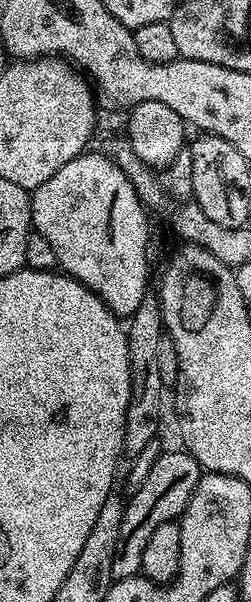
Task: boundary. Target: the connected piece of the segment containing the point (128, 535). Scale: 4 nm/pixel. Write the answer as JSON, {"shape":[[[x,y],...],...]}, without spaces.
{"shape":[[[188,451],[180,452],[162,452],[161,457],[155,459],[155,467],[147,471],[147,479],[143,479],[139,488],[132,490],[133,498],[128,498],[123,523],[119,527],[119,543],[115,547],[115,559],[111,559],[114,578],[136,577],[141,573],[143,547],[147,547],[147,539],[151,539],[155,527],[180,518],[195,487],[200,483],[203,476],[201,465]]]}

